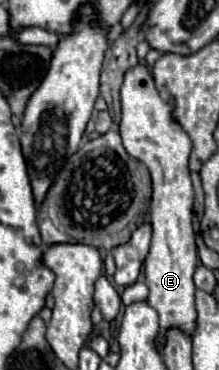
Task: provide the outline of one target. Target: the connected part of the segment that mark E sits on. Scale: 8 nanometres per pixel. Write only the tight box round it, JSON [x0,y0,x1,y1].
[120,63,198,345]

